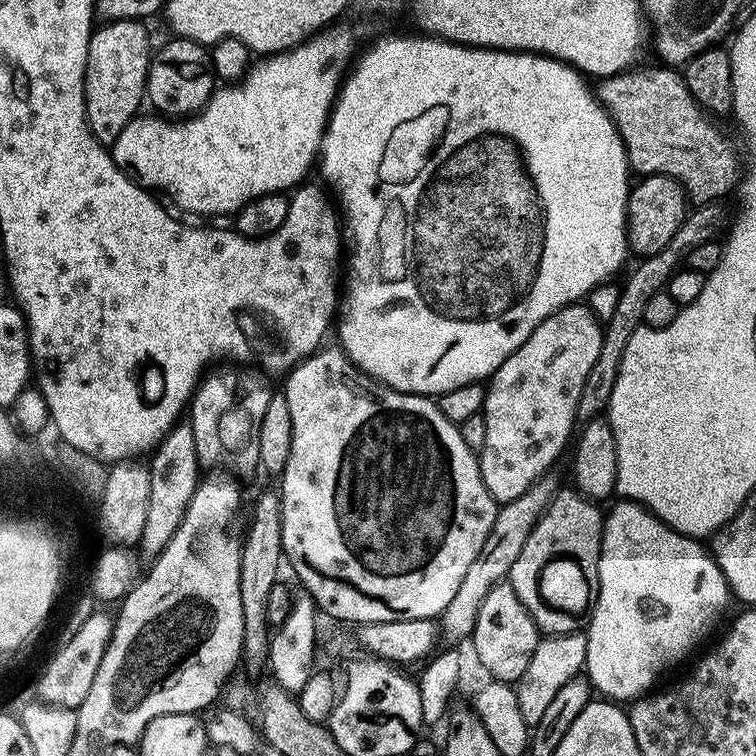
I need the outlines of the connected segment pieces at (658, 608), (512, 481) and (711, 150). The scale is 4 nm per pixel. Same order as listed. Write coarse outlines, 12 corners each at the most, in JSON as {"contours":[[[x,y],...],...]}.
{"contours":[[[604,518],[584,668],[631,702],[728,608],[699,539]],[[542,321],[486,384],[478,459],[497,505],[578,424],[602,322]],[[671,67],[599,81],[628,166],[693,205],[742,179],[742,156]]]}

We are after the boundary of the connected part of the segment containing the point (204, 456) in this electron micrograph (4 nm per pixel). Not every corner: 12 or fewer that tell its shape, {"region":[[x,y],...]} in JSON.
{"region":[[220,366],[190,401],[197,458],[237,477],[260,468],[273,389]]}

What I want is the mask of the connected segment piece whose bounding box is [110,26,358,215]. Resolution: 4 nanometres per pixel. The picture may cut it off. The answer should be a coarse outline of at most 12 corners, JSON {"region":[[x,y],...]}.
{"region":[[323,29],[110,146],[194,214],[313,169],[358,50]]}

